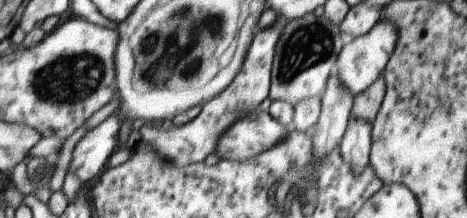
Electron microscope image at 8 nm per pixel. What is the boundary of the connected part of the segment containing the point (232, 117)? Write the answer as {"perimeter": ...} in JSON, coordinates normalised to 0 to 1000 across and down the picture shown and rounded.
{"perimeter":[[[593,78],[574,138],[550,138],[529,225],[529,252],[514,330],[473,431],[433,482],[433,518],[418,550],[390,583],[366,578],[360,596],[298,578],[304,628],[300,656],[325,665],[345,711],[366,729],[385,766],[437,743],[448,706],[460,697],[480,606],[512,546],[537,528],[544,495],[570,450],[574,376],[578,376],[578,284],[585,275],[587,211],[600,161],[606,101],[604,83]]]}

